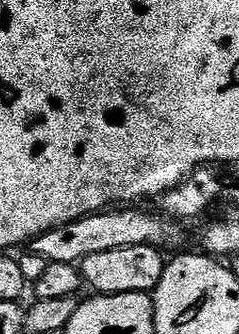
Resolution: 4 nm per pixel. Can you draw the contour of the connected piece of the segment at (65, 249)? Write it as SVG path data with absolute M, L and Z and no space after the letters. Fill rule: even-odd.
M110 208L99 214L89 214L74 222L51 228L28 243L28 253L43 256L47 263L71 264L76 266L87 256L98 252L112 252L114 248L135 248L136 246L155 246L165 252L173 252L185 242L186 227L164 212L148 214L141 208Z

